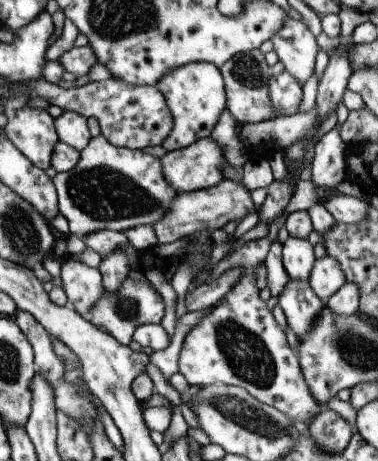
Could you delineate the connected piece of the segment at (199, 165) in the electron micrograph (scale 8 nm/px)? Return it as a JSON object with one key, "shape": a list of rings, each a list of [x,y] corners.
{"shape":[[[211,137],[192,142],[185,148],[167,151],[161,157],[163,178],[178,193],[188,193],[215,186],[226,162],[223,150]]]}

